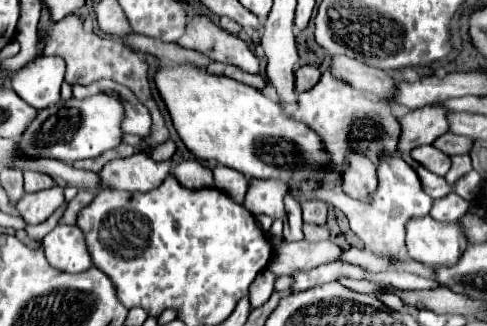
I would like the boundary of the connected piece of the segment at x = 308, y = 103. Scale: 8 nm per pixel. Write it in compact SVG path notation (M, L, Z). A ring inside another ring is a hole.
M327 71L321 75L319 83L313 89L299 95L299 107L291 115L291 119L305 123L313 131L317 131L317 135L321 135L325 151L329 151L329 159L333 159L333 167L345 165L347 157L353 151L365 153L369 155L369 159L373 159L373 163L377 163L379 155L397 151L397 139L401 133L401 127L387 105L381 105L381 101L365 99L349 85L333 79Z

